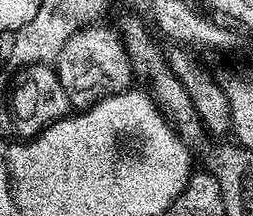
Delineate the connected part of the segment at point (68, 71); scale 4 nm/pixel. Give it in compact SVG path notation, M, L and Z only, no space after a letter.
M102 24L84 26L59 52L55 69L59 76L59 84L63 84L63 92L67 92L69 105L73 108L93 106L112 94L130 89L135 75L133 65L121 42L121 35L116 29L108 30Z

